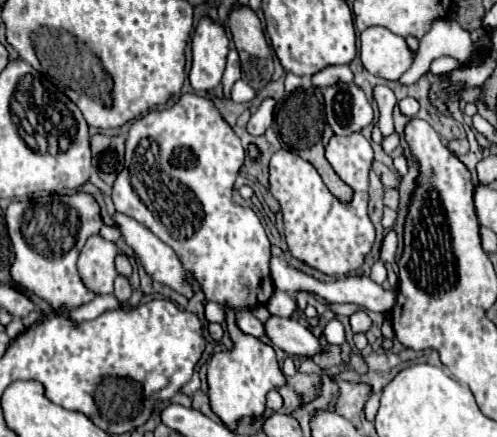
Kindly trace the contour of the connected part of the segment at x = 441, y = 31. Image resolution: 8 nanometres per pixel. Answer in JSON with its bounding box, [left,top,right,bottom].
[398,17,474,85]

